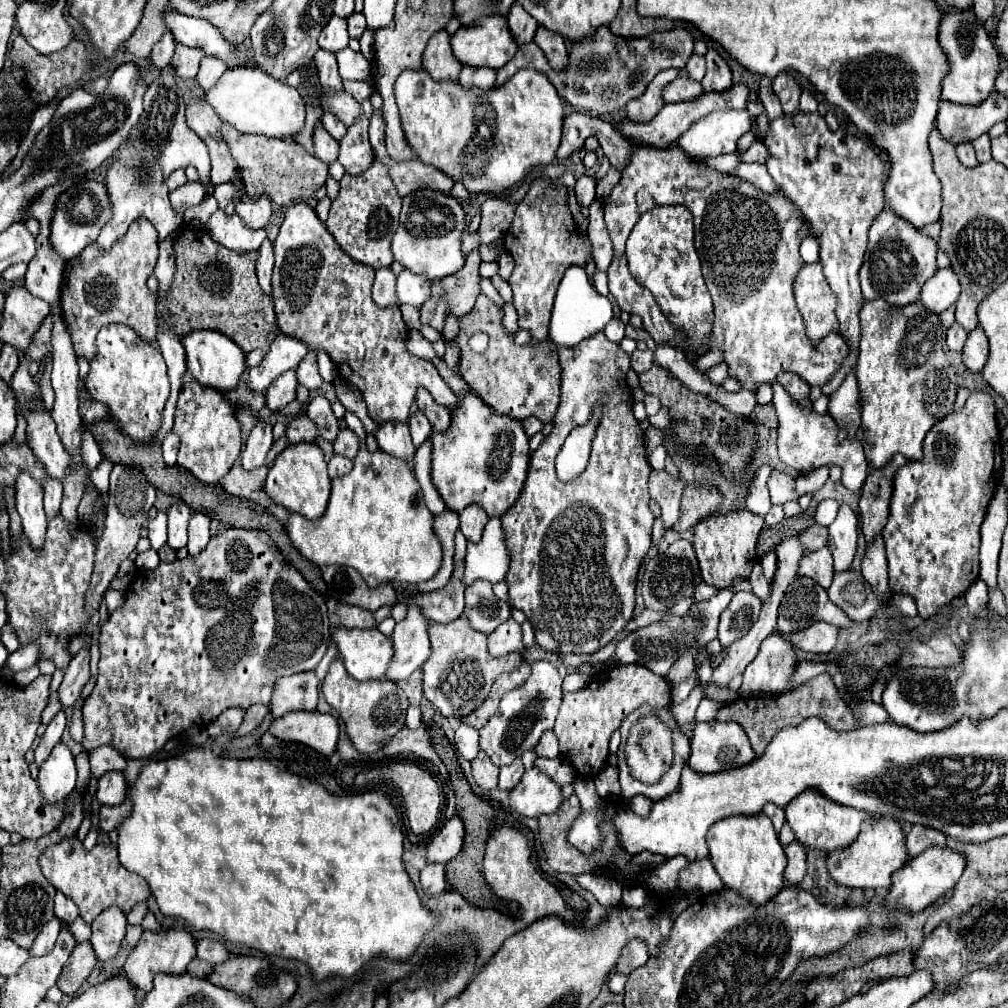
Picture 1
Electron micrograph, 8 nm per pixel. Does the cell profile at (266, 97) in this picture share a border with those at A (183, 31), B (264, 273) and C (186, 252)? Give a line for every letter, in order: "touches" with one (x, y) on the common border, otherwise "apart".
A: touches (238, 66)
B: apart
C: apart

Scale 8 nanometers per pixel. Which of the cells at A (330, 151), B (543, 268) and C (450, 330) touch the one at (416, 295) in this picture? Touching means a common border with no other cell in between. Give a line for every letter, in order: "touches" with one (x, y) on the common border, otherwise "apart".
A: apart
B: apart
C: apart

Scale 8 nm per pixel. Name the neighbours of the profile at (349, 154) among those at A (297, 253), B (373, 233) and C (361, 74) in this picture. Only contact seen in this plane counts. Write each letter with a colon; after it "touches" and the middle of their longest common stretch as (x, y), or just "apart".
A: apart
B: touches (362, 171)
C: apart

